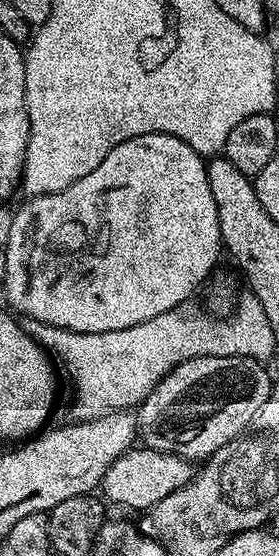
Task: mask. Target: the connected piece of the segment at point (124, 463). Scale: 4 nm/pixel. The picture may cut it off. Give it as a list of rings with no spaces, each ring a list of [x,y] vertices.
[[[132,448],[117,460],[113,460],[113,464],[105,472],[101,483],[101,491],[103,490],[104,494],[102,497],[108,503],[116,502],[119,506],[128,506],[131,510],[142,512],[157,504],[157,500],[165,500],[169,492],[177,492],[177,488],[185,488],[185,484],[189,484],[196,473],[196,467],[179,454]]]

